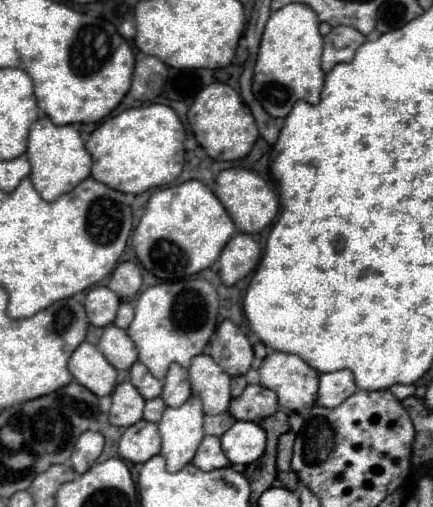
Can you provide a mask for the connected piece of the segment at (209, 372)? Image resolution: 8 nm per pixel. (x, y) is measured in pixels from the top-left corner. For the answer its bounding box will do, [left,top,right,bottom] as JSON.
[189,355,231,415]

